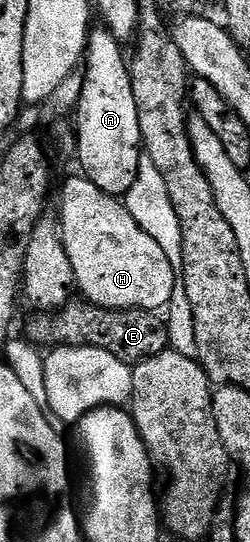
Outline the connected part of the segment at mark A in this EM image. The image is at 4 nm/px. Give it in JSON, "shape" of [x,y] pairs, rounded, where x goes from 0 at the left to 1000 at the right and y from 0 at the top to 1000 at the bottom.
{"shape":[[[416,50],[372,52],[352,63],[352,87],[344,92],[344,118],[332,122],[336,159],[328,161],[320,186],[296,203],[308,240],[304,293],[336,315],[332,325],[376,338],[408,352],[448,362],[496,363],[536,341],[552,327],[572,280],[564,236],[552,225],[552,197],[536,190],[528,166],[528,138],[504,98],[488,92],[484,77],[464,76],[456,65]]]}

